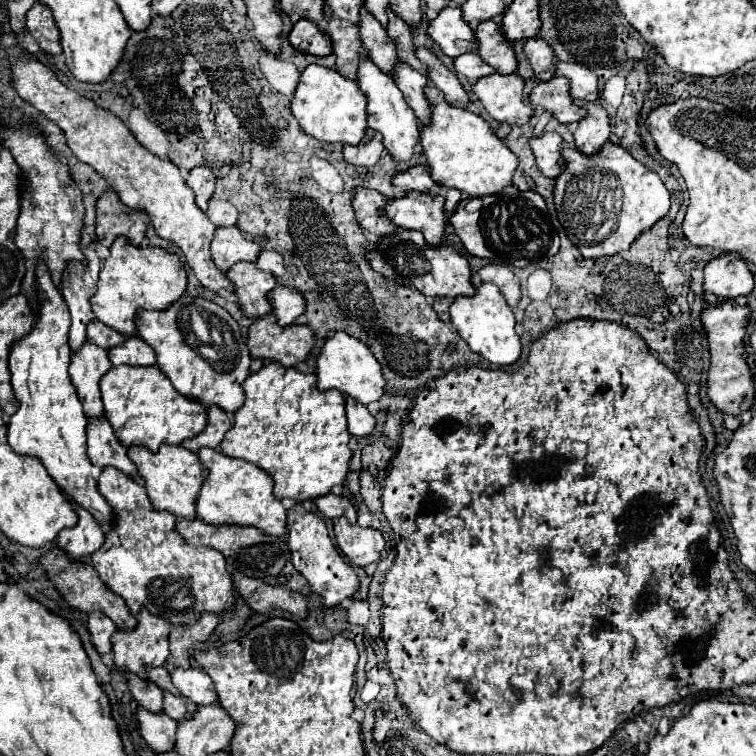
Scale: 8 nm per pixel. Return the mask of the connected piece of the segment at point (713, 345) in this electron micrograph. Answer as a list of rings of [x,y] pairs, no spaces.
[[[719,301],[717,305],[705,307],[701,311],[701,323],[703,323],[705,335],[709,341],[709,351],[711,351],[707,397],[719,411],[725,411],[731,415],[739,415],[747,411],[755,399],[755,381],[745,363],[745,349],[743,349],[747,321],[749,321],[749,309],[733,301]]]

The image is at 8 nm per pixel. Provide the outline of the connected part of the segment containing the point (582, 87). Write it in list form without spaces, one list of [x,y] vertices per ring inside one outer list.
[[[555,63],[555,75],[561,75],[569,81],[571,97],[585,99],[585,101],[597,101],[599,89],[597,89],[597,75],[579,63]]]

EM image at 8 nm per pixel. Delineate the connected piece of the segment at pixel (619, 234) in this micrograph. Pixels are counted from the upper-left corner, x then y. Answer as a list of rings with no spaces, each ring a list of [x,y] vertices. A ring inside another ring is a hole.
[[[543,133],[541,137],[533,137],[529,141],[539,171],[545,177],[557,177],[553,193],[557,217],[565,227],[567,239],[581,251],[585,259],[617,255],[619,251],[627,249],[643,231],[651,229],[653,223],[667,215],[671,205],[667,187],[659,175],[645,169],[629,155],[629,151],[607,141],[599,153],[583,155],[577,149],[563,149],[561,157],[561,143],[563,139],[557,133]],[[603,191],[613,191],[613,197],[603,197]]]

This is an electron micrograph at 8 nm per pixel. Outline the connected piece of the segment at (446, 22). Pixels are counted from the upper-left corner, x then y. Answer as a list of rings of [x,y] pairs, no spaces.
[[[447,7],[443,9],[443,13],[439,13],[439,17],[431,19],[427,25],[427,35],[449,57],[459,57],[461,53],[475,51],[477,47],[473,31],[463,21],[459,7]]]

